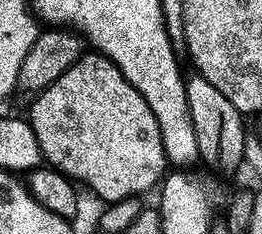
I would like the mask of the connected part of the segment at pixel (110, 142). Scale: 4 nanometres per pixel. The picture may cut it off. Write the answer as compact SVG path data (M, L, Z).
M97 52L89 53L83 53L78 61L72 63L51 86L37 92L36 97L33 99L35 102L31 104L30 114L28 114L32 132L35 133L36 140L39 141L43 159L75 183L87 182L90 185L91 192L99 194L103 198L103 203L109 204L119 202L125 198L136 198L145 195L145 190L150 190L153 186L155 189L161 183L168 170L164 144L160 140L160 124L156 124L156 116L152 116L152 108L148 108L148 104L144 104L144 96L140 96L140 92L136 92L136 88L132 88L132 84L128 84L128 80L120 72L120 68L116 68L116 64L112 64L112 60L108 60L104 55Z

